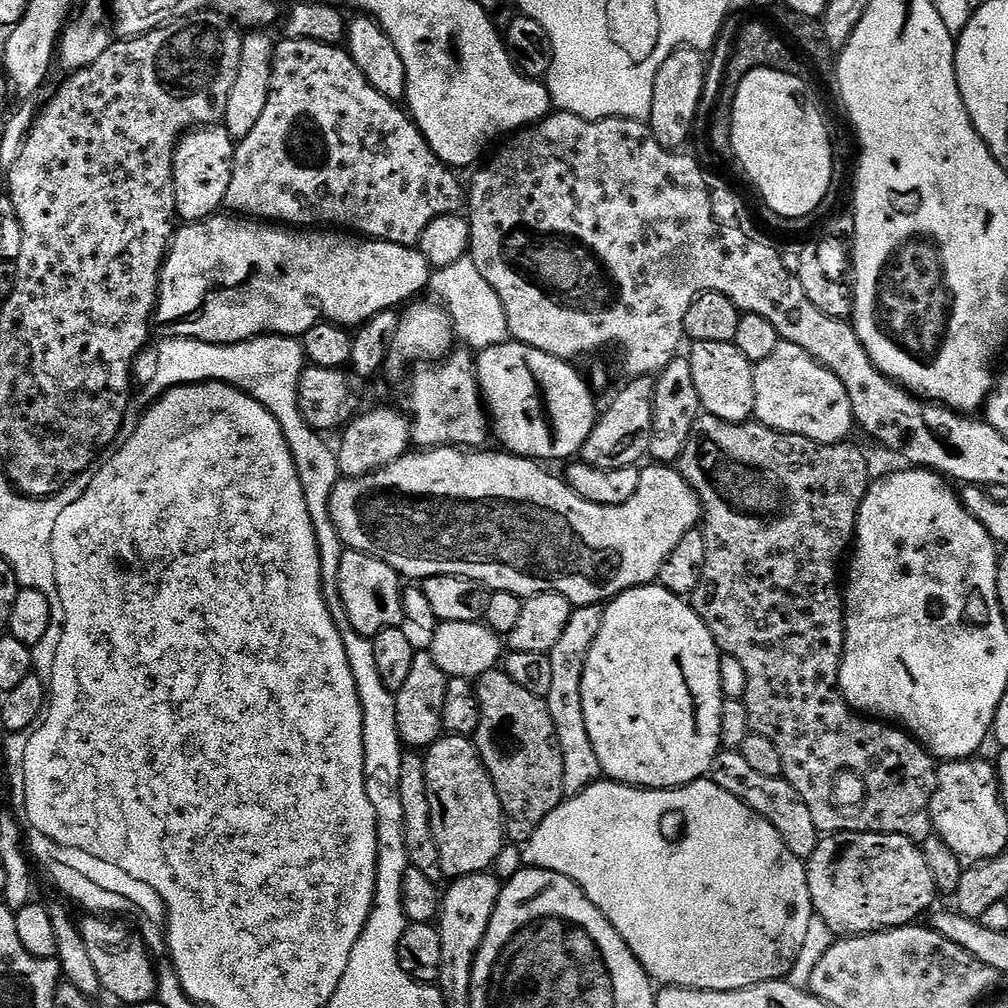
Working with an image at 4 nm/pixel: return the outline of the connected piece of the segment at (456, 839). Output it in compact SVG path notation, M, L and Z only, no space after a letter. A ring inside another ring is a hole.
M441 735L426 750L426 790L430 794L430 822L434 842L438 842L440 870L445 877L469 876L475 872L489 871L506 846L506 821L498 790L478 754L475 743L467 736Z

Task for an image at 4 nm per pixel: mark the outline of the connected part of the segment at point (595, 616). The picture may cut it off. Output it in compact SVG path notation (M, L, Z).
M601 605L573 607L570 622L566 622L566 630L562 630L562 638L558 638L557 644L548 653L552 677L550 694L546 699L556 731L556 744L562 754L562 786L565 797L582 794L582 790L597 783L602 776L598 754L594 754L594 742L590 742L590 734L586 730L586 714L582 714L582 674L590 646L594 646L594 638L598 638L603 617L604 608Z

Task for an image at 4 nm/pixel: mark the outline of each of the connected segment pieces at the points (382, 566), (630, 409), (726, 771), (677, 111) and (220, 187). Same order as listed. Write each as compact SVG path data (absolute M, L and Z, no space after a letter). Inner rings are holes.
M351 550L342 554L342 562L338 562L338 590L350 624L363 636L374 638L382 630L398 628L405 623L404 588L400 573L370 554Z
M633 376L627 382L629 384L613 398L612 405L599 413L590 438L584 443L583 463L599 468L621 468L639 465L639 460L648 456L656 381L652 376Z
M722 750L714 758L710 779L718 786L722 786L722 790L734 794L734 798L741 800L744 805L752 808L762 818L766 818L766 822L770 822L770 826L778 830L790 854L794 854L805 862L811 858L820 844L822 834L814 826L810 806L802 802L802 794L798 794L798 790L794 790L794 786L790 786L790 782L783 776L758 774L758 770L751 768L738 750Z
M681 46L670 54L670 58L666 58L666 62L662 62L658 78L654 78L650 127L663 148L683 149L692 132L692 123L704 96L704 60L700 56L703 55L697 49Z
M201 126L181 136L174 154L174 202L176 215L181 221L208 220L225 207L236 146L237 141L223 126Z

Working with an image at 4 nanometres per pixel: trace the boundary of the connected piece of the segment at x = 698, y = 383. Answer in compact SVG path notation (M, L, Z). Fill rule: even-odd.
M698 340L691 347L692 352L689 351L687 357L690 362L690 371L694 374L694 386L698 389L701 409L707 415L718 418L722 422L730 422L731 424L749 423L756 415L756 407L754 406L754 374L756 369L748 361L746 354L742 354L742 350L738 350L735 343L702 342Z

